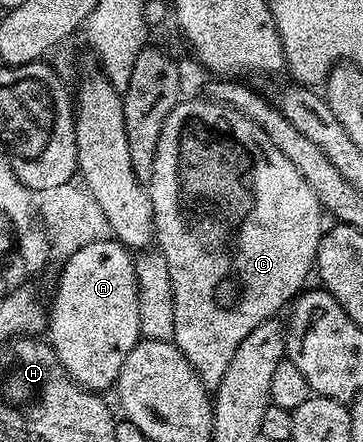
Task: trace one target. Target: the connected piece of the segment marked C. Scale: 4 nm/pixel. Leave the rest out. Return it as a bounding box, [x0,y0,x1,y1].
[149,96,325,392]

